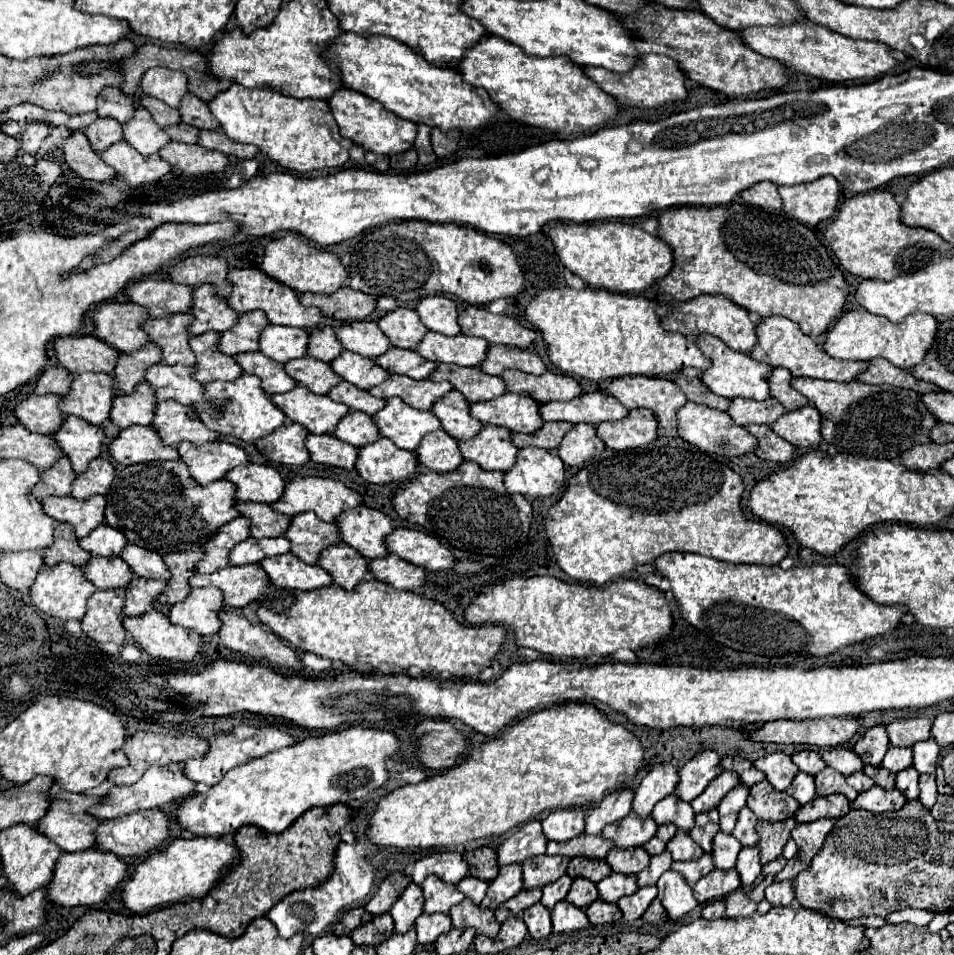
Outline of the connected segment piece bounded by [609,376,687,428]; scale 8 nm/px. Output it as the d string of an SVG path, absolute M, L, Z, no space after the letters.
M617 378L609 386L609 394L629 410L651 408L663 428L677 428L677 410L687 402L687 396L669 378Z

